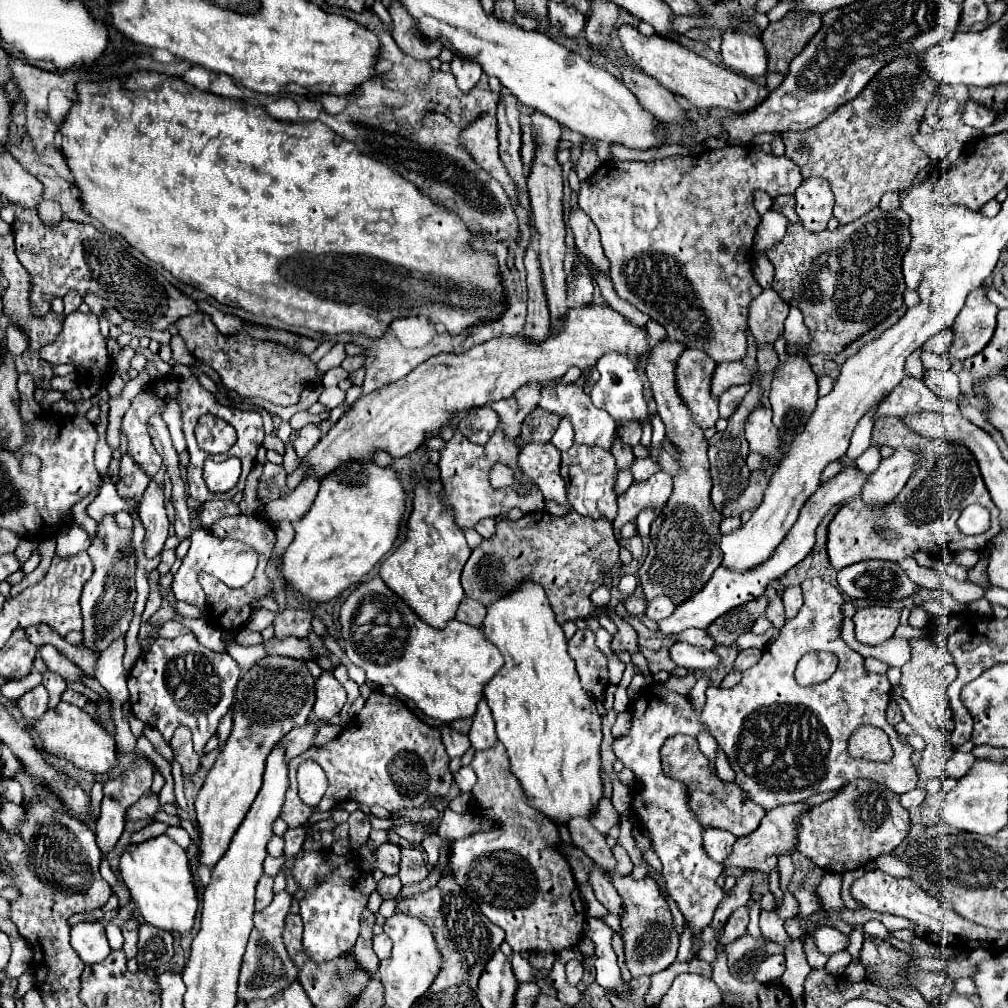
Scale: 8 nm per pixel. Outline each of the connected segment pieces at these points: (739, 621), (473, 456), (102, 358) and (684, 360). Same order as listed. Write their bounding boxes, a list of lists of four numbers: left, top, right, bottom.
[[706,597,768,647],[438,429,544,531],[40,311,110,383],[676,349,718,427]]

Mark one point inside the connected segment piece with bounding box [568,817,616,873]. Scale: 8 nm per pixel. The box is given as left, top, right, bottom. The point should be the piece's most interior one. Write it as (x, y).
(584, 834)

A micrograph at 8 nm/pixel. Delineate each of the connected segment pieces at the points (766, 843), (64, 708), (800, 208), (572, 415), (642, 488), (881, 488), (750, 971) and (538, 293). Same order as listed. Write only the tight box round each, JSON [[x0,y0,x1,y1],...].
[[724,803,810,873],[32,701,118,775],[794,177,834,231],[538,383,618,451],[614,471,672,533],[862,449,916,509],[726,935,784,983],[522,247,550,341]]

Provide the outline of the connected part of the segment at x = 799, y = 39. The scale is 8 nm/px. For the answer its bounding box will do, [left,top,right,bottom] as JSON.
[762,11,822,73]

